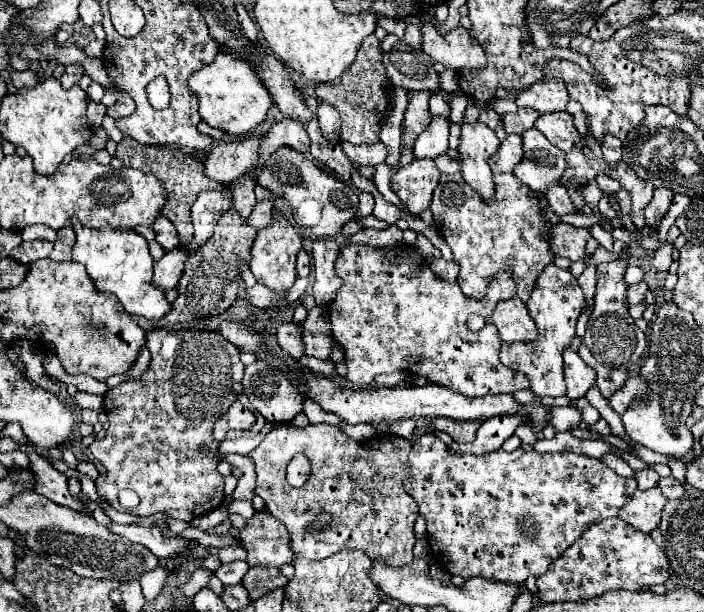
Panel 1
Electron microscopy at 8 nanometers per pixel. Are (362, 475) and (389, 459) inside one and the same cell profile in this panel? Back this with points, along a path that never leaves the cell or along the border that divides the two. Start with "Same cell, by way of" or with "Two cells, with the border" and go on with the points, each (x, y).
Same cell, by way of (375, 467)

